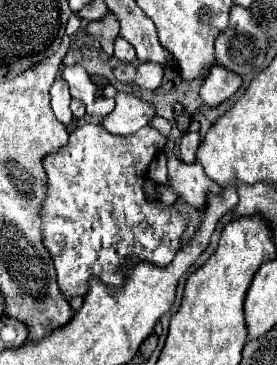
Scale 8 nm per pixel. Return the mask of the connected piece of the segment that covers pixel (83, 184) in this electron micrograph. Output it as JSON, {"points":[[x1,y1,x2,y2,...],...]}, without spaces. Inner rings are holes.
{"points":[[85,124,85,126,79,126,71,136,69,136,69,144,59,150,57,154,51,154,43,160,43,168,47,172,47,196,41,204,41,236,43,236,43,246,47,248,47,252,51,254,53,262,55,262,55,270,57,270,57,284,61,288,61,294,69,300,69,298,75,298,75,296,85,296,89,292,89,280,91,278,97,278,99,282,107,284,107,286,115,286,115,288,123,288,125,286,125,266,129,264,137,264,137,262,149,262,149,264,155,264,155,266,167,266,171,264,171,260,175,258,175,252,179,252,181,248,181,236,185,234,187,230,187,224,189,220,175,208,175,206,165,206,161,204,159,200,149,200,145,190,143,190,143,184,149,176,149,164,157,158,157,154,163,150,167,138,157,130,153,128,151,124,143,126,139,132,131,134,131,136,113,136,113,134,107,134,107,130,103,130,99,124]]}

